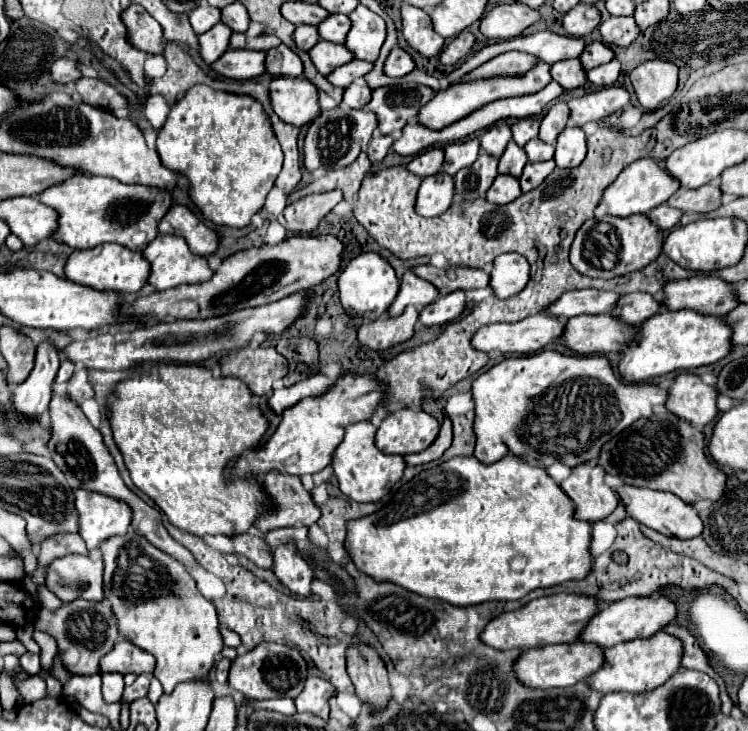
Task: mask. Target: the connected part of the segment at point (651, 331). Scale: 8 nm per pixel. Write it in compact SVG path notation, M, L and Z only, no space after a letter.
M662 310L638 328L638 338L622 352L620 374L628 382L646 382L650 378L674 372L694 370L726 358L732 350L730 328L718 316L706 316L694 310Z

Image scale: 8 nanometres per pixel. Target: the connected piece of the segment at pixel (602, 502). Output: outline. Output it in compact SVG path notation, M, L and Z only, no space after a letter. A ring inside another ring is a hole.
M586 462L578 464L572 474L560 482L562 490L576 506L576 518L596 522L606 518L618 506L618 496L604 482L602 468Z

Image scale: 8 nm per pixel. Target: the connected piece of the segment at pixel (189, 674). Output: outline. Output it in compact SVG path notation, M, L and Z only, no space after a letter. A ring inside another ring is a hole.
M138 534L112 536L110 540L102 542L100 550L104 556L104 596L108 602L112 602L112 610L114 610L114 616L118 620L118 630L132 644L136 644L142 650L156 656L154 676L162 682L164 692L170 694L178 682L208 676L208 672L214 664L214 656L222 650L222 636L218 632L216 608L212 602L208 602L198 592L196 580L190 576L190 572L180 562L176 562L172 556L154 548L148 540L140 540ZM118 590L158 590L160 594L146 598L142 602L128 602L126 598L116 594Z

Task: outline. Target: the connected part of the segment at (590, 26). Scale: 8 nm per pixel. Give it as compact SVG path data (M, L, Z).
M578 4L574 10L566 12L566 20L562 20L562 24L566 24L564 30L568 36L582 38L600 24L600 12L594 4Z

